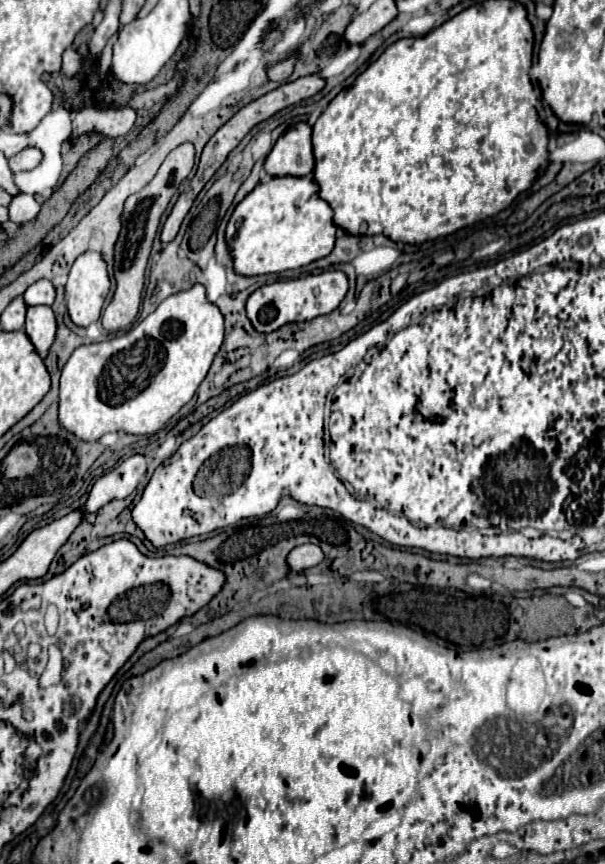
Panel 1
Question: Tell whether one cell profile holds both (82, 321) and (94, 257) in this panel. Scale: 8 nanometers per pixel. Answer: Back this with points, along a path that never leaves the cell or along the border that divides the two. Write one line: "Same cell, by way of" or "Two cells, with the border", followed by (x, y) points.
Same cell, by way of (84, 289)

